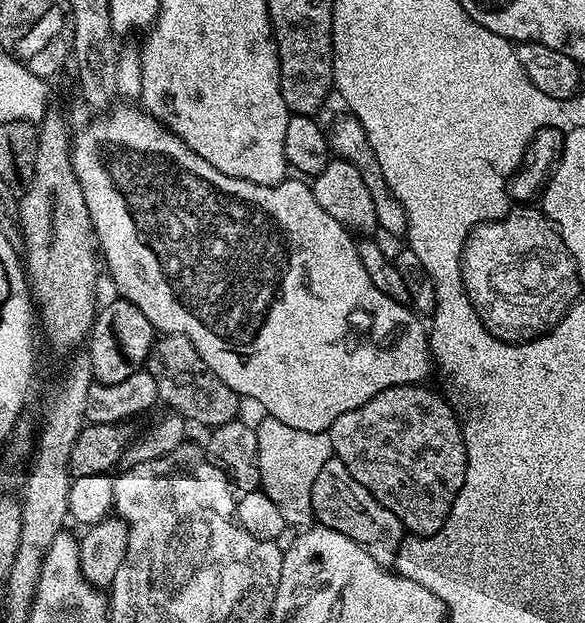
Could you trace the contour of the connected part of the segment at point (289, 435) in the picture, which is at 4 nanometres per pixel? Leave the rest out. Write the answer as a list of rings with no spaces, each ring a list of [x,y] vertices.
[[[266,416],[265,421],[256,422],[257,442],[259,443],[260,488],[279,507],[286,526],[309,527],[314,524],[311,487],[323,467],[333,456],[333,444],[328,432],[312,433],[299,431],[299,427],[287,427],[279,419]]]

